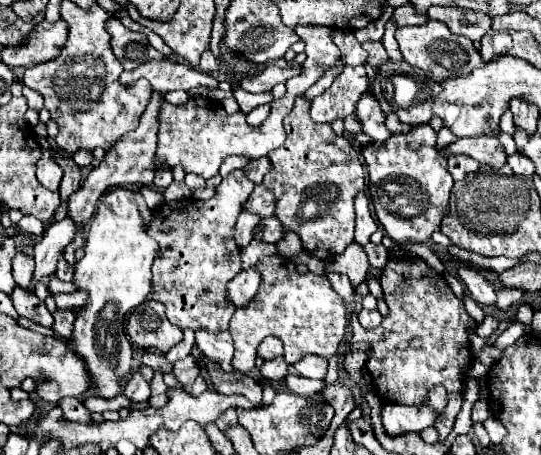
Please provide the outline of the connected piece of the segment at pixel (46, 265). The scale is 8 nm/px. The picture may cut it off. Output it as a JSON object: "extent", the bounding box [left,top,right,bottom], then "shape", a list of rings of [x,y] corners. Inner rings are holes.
{"extent":[28,217,76,293],"shape":[[[70,217],[52,223],[52,227],[46,231],[44,239],[34,247],[34,259],[36,259],[36,269],[34,269],[34,281],[30,281],[28,293],[34,293],[38,281],[50,277],[56,271],[56,261],[64,253],[64,247],[74,239],[76,227]]]}

